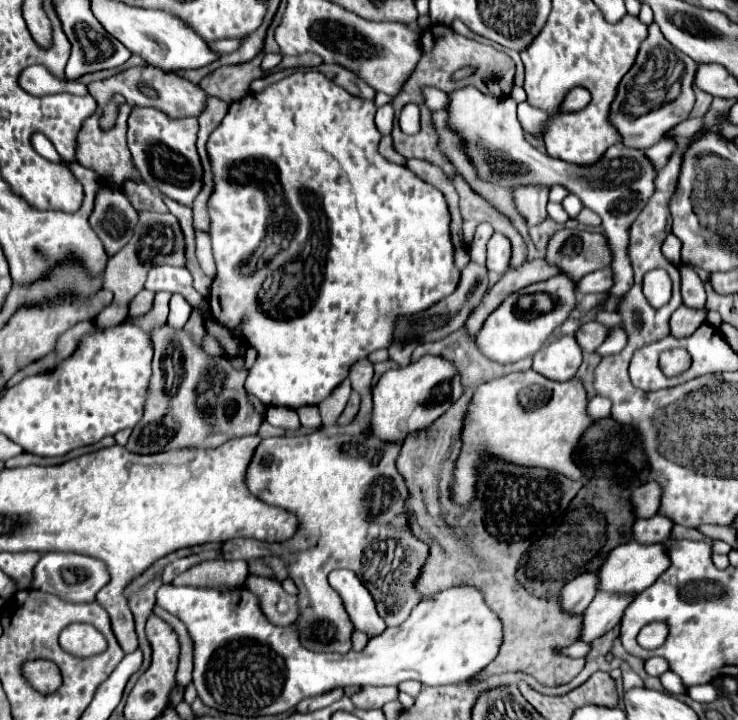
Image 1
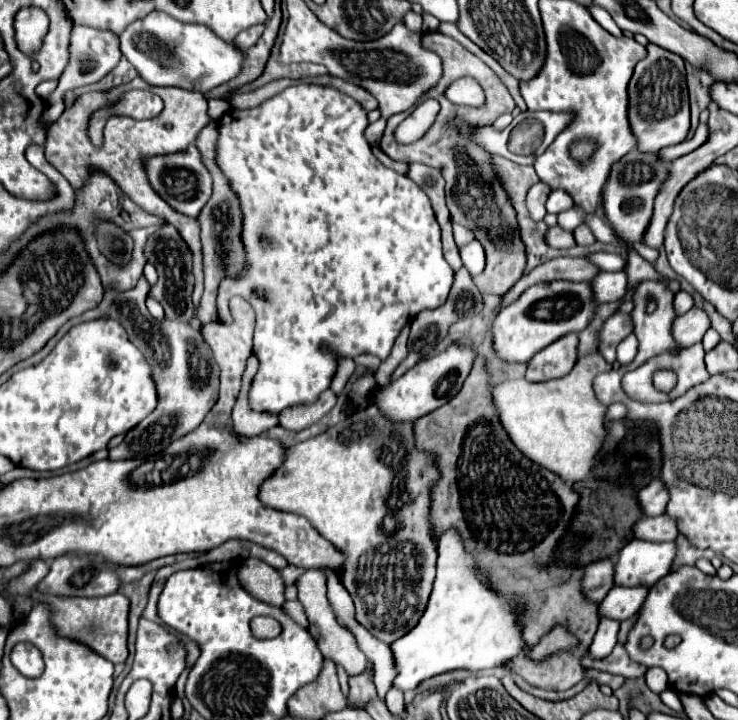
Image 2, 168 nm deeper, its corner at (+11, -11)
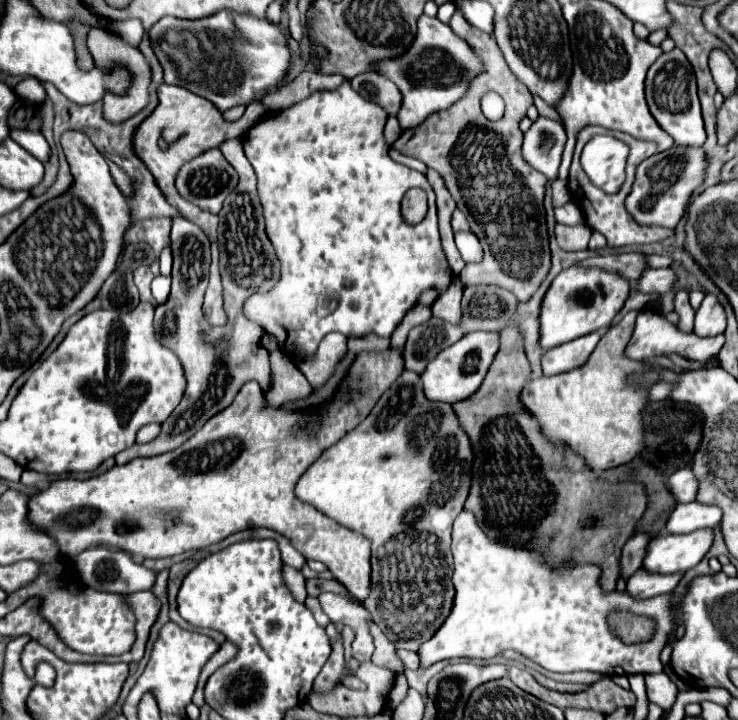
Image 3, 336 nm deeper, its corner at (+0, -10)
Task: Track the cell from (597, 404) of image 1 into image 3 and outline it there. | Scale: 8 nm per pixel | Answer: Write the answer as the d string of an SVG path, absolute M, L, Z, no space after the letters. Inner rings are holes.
M668 382L654 384L654 386L652 386L652 392L650 392L650 400L666 400L666 398L670 396L672 388L674 388L674 386L668 384Z

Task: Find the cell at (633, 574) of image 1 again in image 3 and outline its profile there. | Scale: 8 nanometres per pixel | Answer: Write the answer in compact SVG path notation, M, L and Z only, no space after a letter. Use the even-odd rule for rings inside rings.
M694 530L690 534L656 536L644 558L644 568L660 574L694 568L714 544L714 530Z

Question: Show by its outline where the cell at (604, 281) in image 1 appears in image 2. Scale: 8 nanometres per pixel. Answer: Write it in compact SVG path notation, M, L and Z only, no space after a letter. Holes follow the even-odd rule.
M623 271L619 273L599 273L591 281L593 301L595 303L609 303L609 301L621 301L627 293L627 277Z

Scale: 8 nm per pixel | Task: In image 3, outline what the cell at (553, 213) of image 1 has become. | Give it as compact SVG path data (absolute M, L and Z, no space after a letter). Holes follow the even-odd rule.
M568 202L562 208L556 208L556 220L560 224L566 224L566 226L584 224L584 218L582 218L582 214L580 214L580 210L578 210L578 206L574 202Z

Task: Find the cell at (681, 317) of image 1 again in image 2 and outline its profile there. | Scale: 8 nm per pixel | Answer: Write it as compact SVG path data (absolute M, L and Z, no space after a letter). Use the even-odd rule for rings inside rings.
M693 307L673 321L671 333L673 333L673 339L677 341L677 345L689 347L689 345L699 343L707 329L709 329L707 313L699 307Z

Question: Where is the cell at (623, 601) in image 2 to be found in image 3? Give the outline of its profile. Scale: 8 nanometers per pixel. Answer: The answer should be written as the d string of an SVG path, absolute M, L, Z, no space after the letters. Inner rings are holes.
M640 568L636 574L632 574L628 578L626 590L634 598L652 598L658 594L668 594L678 586L682 576L684 576L684 572L680 572L680 574L652 574L650 570Z

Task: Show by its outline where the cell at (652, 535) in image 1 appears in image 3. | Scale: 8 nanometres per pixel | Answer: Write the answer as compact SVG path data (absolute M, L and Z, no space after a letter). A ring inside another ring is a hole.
M698 500L688 502L688 504L680 504L676 506L676 510L672 512L666 530L670 534L688 534L700 528L714 528L720 524L722 512L720 506L716 504L702 504Z

